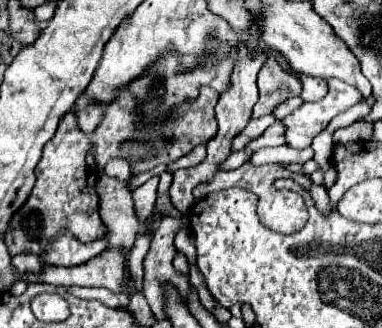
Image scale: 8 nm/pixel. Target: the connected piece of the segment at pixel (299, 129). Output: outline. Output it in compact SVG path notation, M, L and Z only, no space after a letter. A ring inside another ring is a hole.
M331 79L327 81L329 93L315 103L303 103L293 115L282 120L286 127L287 144L295 149L308 147L314 137L321 133L329 121L341 111L349 109L359 101L359 91L353 85Z

